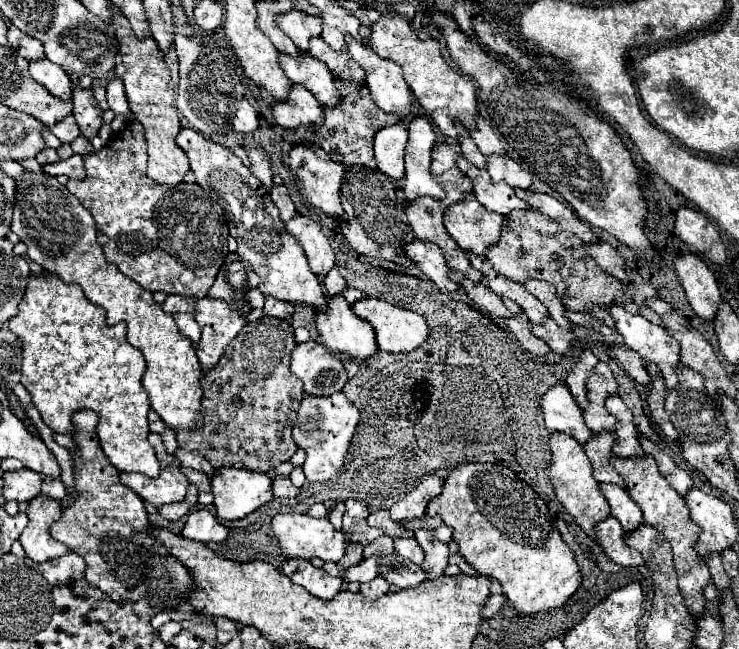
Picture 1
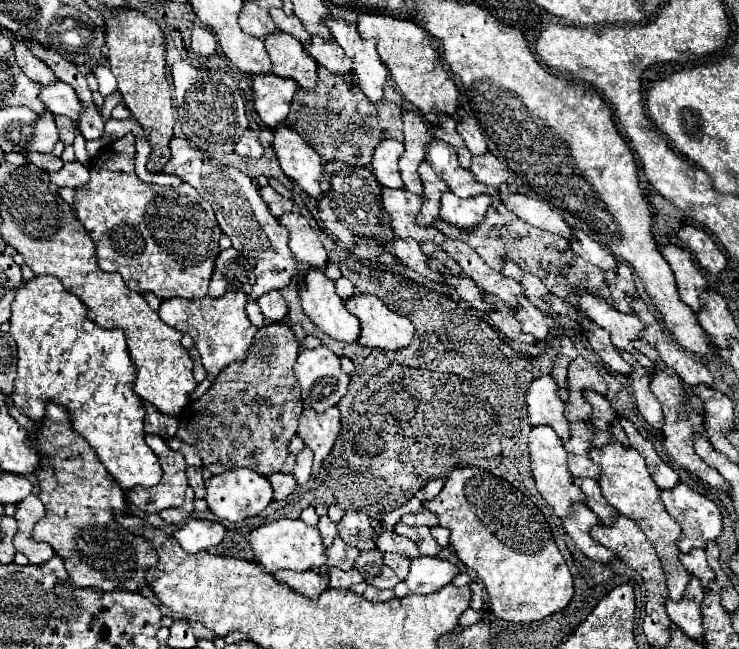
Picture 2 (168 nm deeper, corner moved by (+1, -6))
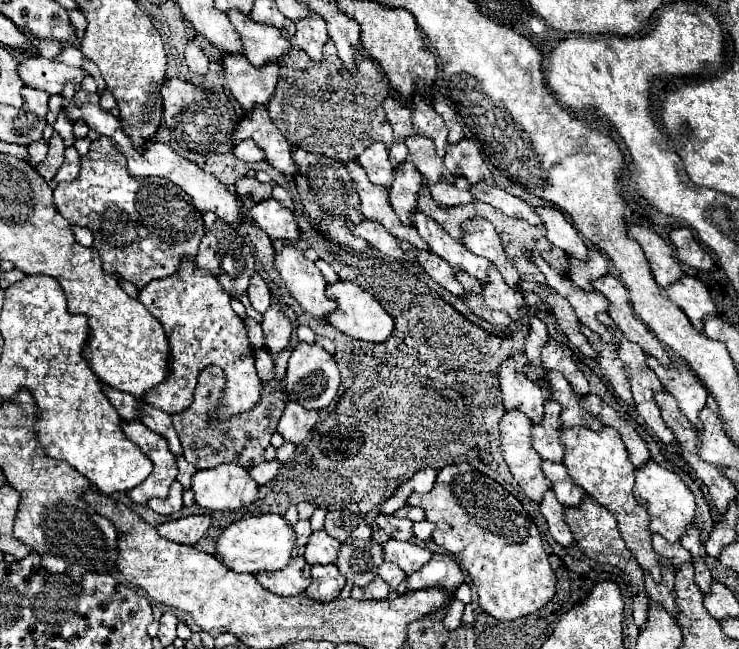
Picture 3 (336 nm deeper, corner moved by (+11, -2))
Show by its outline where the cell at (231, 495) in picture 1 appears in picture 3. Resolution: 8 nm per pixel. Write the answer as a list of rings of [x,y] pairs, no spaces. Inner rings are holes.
[[[220,464],[192,476],[196,504],[210,510],[238,510],[254,502],[258,484],[238,464]]]

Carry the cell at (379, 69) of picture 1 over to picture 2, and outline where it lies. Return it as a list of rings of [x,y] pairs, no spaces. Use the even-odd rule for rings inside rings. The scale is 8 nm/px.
[[[330,14],[326,19],[334,40],[344,48],[346,56],[354,62],[354,74],[358,76],[358,84],[370,102],[380,102],[384,96],[384,84],[390,78],[386,64],[376,54],[376,41],[362,40],[355,24],[346,24],[341,18]]]

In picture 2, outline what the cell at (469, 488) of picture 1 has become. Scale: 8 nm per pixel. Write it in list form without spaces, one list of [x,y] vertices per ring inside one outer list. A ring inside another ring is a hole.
[[[456,468],[450,472],[442,492],[424,502],[424,508],[434,512],[440,518],[440,526],[450,530],[450,544],[456,550],[458,558],[472,568],[478,578],[484,582],[492,610],[498,618],[520,624],[520,622],[536,622],[550,614],[562,612],[574,594],[574,580],[568,570],[568,564],[560,550],[554,544],[550,532],[550,520],[556,520],[554,512],[542,510],[538,504],[532,504],[518,488],[514,488],[508,480],[494,476],[482,468]],[[536,516],[536,518],[534,518]],[[502,590],[510,590],[508,594],[500,594]]]

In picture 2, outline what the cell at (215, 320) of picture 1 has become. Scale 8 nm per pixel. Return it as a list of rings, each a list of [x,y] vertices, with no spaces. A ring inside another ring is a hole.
[[[242,290],[228,292],[222,298],[210,298],[210,296],[206,296],[202,300],[170,298],[170,300],[162,302],[158,316],[168,326],[192,336],[194,346],[200,352],[200,360],[206,368],[206,378],[204,378],[204,382],[198,384],[196,392],[190,396],[192,400],[200,398],[210,388],[210,384],[214,382],[214,376],[218,376],[224,366],[228,366],[230,362],[234,362],[238,358],[242,360],[244,352],[250,348],[252,338],[254,338],[258,328],[248,320],[248,316],[244,312],[244,304],[246,304],[246,294]]]

